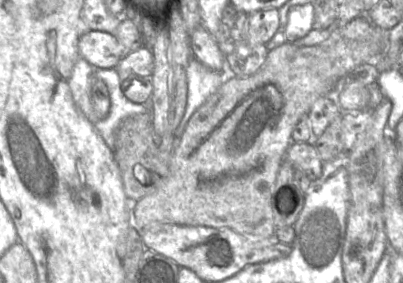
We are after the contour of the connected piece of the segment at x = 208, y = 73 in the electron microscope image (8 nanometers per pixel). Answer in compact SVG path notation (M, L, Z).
M195 57L190 58L187 67L187 103L184 115L174 131L174 137L180 138L193 113L213 95L226 79L236 77L226 60L221 71L206 67Z

